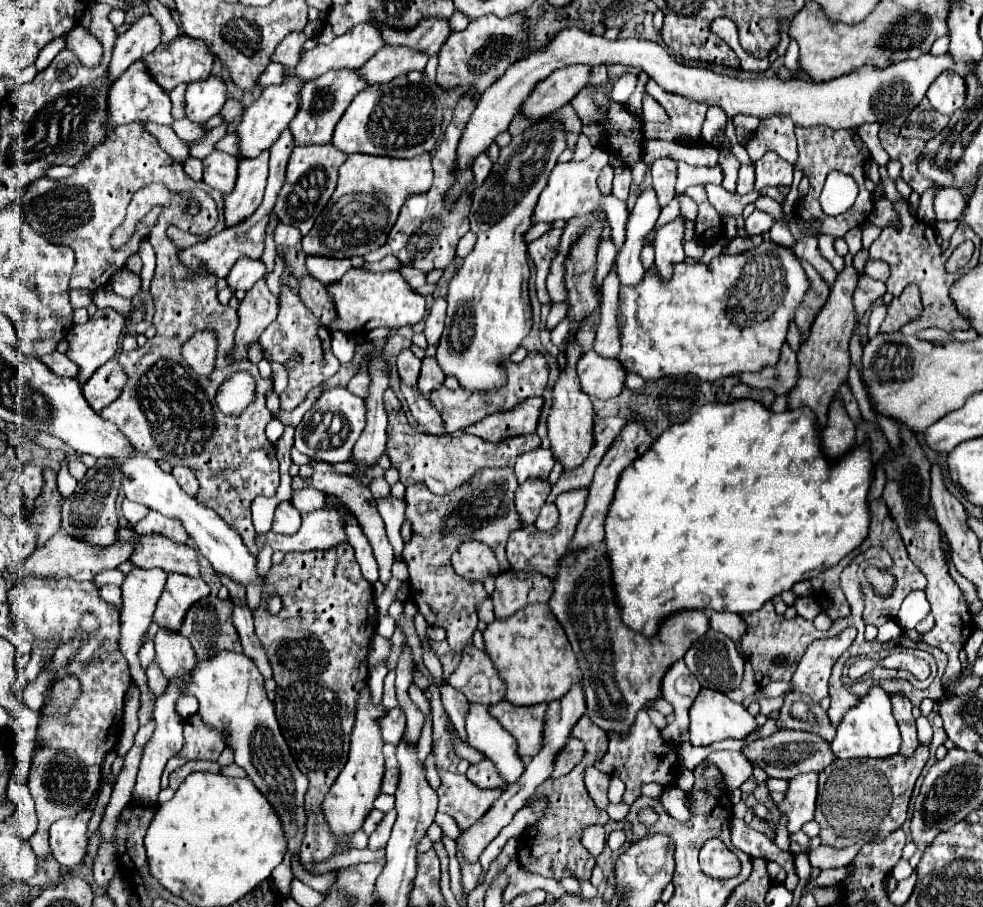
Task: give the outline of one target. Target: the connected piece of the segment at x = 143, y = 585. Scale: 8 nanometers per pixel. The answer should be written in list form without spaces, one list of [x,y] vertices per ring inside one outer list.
[[[131,569],[131,573],[125,577],[123,585],[121,585],[121,599],[123,599],[123,607],[121,607],[121,635],[119,635],[119,651],[123,653],[123,657],[127,659],[129,663],[129,671],[131,671],[131,679],[139,685],[141,689],[141,703],[145,703],[145,699],[149,699],[149,691],[145,691],[145,669],[141,667],[141,661],[139,661],[139,649],[143,645],[143,637],[151,625],[151,619],[153,619],[153,611],[155,611],[155,605],[161,597],[161,591],[165,587],[165,579],[167,579],[167,573],[163,571],[141,571],[141,569]]]

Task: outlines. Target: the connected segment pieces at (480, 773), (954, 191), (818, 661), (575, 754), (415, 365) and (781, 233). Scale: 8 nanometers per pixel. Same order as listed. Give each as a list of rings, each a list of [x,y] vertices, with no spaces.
[[[483,759],[477,765],[471,765],[467,771],[467,779],[481,789],[497,789],[497,787],[505,785],[505,783],[501,783],[501,777],[497,775],[497,771],[495,771],[493,763],[489,763],[489,759]]]
[[[945,187],[937,191],[935,197],[935,215],[937,221],[959,221],[965,207],[967,207],[965,195],[957,187]]]
[[[849,627],[845,629],[839,637],[835,639],[817,639],[813,641],[803,659],[797,665],[797,671],[791,679],[793,691],[797,693],[807,693],[813,701],[821,701],[827,697],[827,681],[831,675],[833,663],[843,655],[849,645],[855,641],[857,629]]]
[[[569,739],[565,743],[565,747],[557,753],[555,757],[555,767],[553,767],[553,773],[551,773],[551,779],[557,779],[557,777],[563,777],[567,775],[585,755],[585,747],[579,739]]]
[[[403,349],[397,355],[397,371],[403,383],[415,385],[419,379],[419,369],[421,369],[421,359],[417,359],[411,349]]]
[[[775,221],[775,225],[771,227],[769,237],[771,237],[771,241],[775,245],[787,247],[787,249],[793,249],[793,245],[795,245],[795,237],[791,235],[791,231],[789,231],[789,227],[787,227],[785,221]]]

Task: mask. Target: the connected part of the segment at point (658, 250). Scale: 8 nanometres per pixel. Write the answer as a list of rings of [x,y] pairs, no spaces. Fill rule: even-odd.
[[[677,215],[673,221],[665,223],[655,231],[653,247],[655,247],[655,267],[663,279],[669,279],[673,263],[681,263],[685,259],[683,253],[683,235],[685,235],[685,217]]]

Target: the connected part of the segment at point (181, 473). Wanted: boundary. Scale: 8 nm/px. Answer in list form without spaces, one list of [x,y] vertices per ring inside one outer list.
[[[175,465],[173,467],[173,477],[177,479],[177,483],[181,485],[183,491],[189,491],[189,495],[195,495],[199,489],[199,481],[195,477],[195,473],[189,467],[183,465]]]

